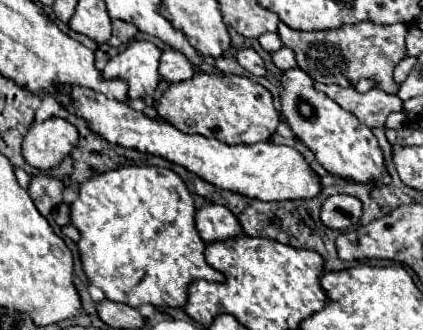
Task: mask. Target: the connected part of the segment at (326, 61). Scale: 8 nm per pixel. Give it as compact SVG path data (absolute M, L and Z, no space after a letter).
M279 23L279 37L285 47L295 51L299 67L313 77L313 81L335 83L341 87L355 85L361 79L373 79L375 87L385 93L397 93L399 85L393 81L395 65L405 57L405 37L407 27L403 23L395 25L375 25L357 23L343 25L335 31L295 31L285 23Z

